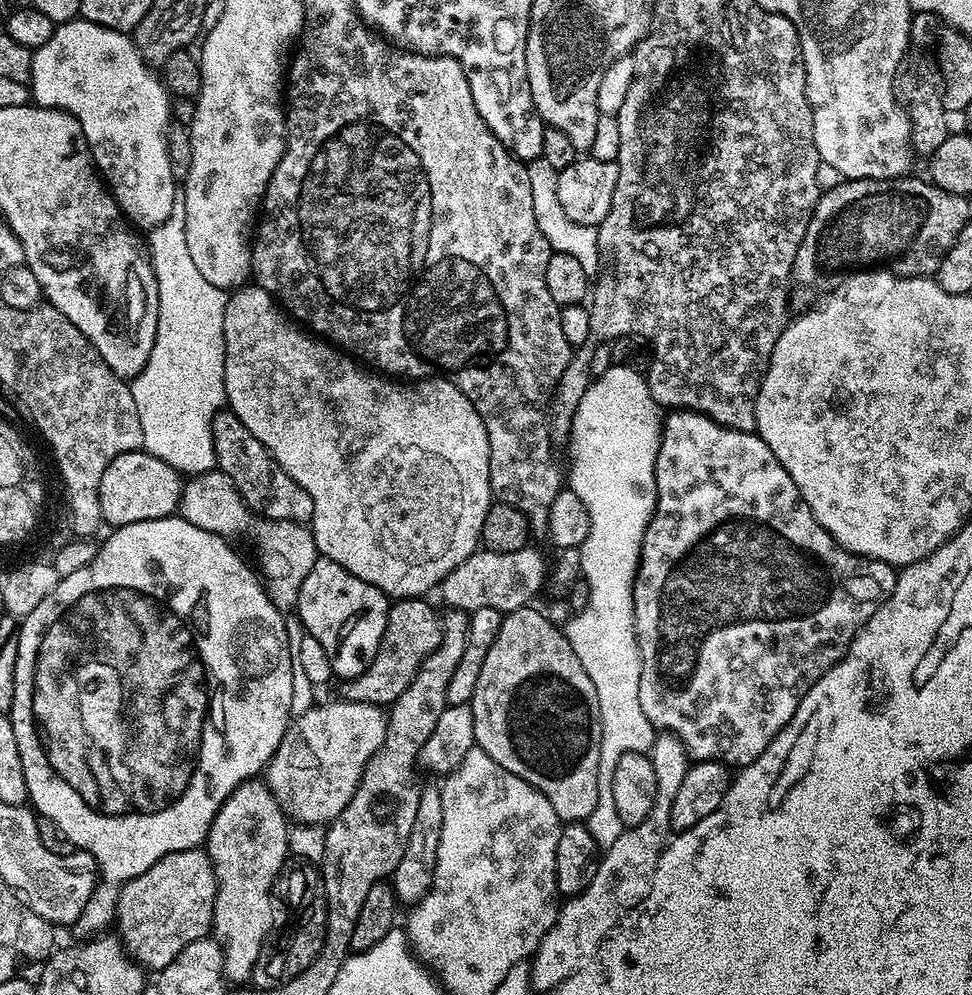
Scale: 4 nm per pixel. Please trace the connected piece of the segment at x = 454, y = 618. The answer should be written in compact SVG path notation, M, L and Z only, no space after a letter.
M448 610L443 613L442 638L438 646L420 664L420 669L414 674L410 686L398 694L398 698L387 709L388 726L386 728L386 739L388 744L396 744L396 748L404 748L404 752L412 752L413 758L419 761L419 752L422 750L430 734L434 731L444 708L449 706L446 698L446 690L450 686L450 677L458 666L459 659L462 658L462 650L466 648L466 638L468 637L469 613L459 610Z

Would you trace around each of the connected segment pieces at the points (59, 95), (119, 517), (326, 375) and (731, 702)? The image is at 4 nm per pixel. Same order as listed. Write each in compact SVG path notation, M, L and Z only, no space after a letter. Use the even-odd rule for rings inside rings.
M68 18L68 21L66 20L57 23L52 29L52 36L49 40L41 48L33 51L32 75L30 77L31 99L41 108L60 108L64 112L71 114L80 123L82 134L88 143L88 150L92 153L92 162L95 164L97 172L100 173L108 191L116 199L116 205L119 206L125 221L131 222L137 229L145 228L145 230L151 230L157 228L164 220L173 215L175 208L172 207L175 204L177 207L178 204L178 180L177 177L172 175L172 163L168 157L168 129L170 121L173 119L173 117L171 118L172 104L168 101L170 92L164 87L163 79L157 73L156 76L152 73L155 71L144 61L140 49L136 46L135 39L131 35L116 32L113 28L107 28L83 18Z
M143 450L118 454L106 466L98 486L99 515L111 526L171 516L180 507L181 489L181 473L166 466L162 458L154 458Z
M255 282L237 287L224 301L224 395L227 407L240 419L242 426L246 426L248 433L266 446L278 466L282 466L282 470L286 470L286 474L290 474L290 478L294 478L294 482L310 494L314 502L310 529L317 553L323 559L338 562L338 566L350 570L354 578L370 582L370 586L382 590L389 598L420 598L428 594L424 592L439 586L458 565L466 562L466 558L473 556L481 547L482 522L486 522L486 510L490 510L494 502L490 486L490 438L478 410L455 380L440 375L429 380L416 380L413 384L395 384L392 381L395 379L375 371L367 372L363 366L339 347L293 323L276 297Z
M676 410L671 413L672 416L663 421L662 431L660 434L660 449L658 450L658 458L656 459L656 482L657 485L672 484L668 489L662 492L662 508L665 508L670 515L676 516L676 525L672 528L672 544L676 547L676 553L668 560L668 577L664 580L664 589L660 592L660 621L656 624L656 588L652 584L648 584L648 580L644 574L637 575L636 584L632 587L632 597L634 598L634 606L636 607L636 637L638 638L638 646L640 647L640 656L644 660L642 666L642 678L638 682L638 698L642 702L642 710L646 714L646 718L657 730L670 732L684 743L684 748L688 752L689 757L693 761L697 760L718 760L721 762L729 762L733 760L736 766L752 764L762 750L766 748L768 743L784 729L786 722L790 720L794 714L794 710L800 705L800 696L802 685L805 683L804 676L808 676L809 681L819 678L826 670L833 668L839 660L844 657L848 650L848 644L855 638L856 633L860 631L860 627L870 619L888 598L888 593L894 590L896 585L897 569L891 564L882 562L881 560L869 560L867 556L856 556L853 552L847 552L837 540L832 537L816 521L814 514L810 510L810 506L806 506L806 502L802 498L802 494L798 490L798 486L794 486L794 482L790 478L790 474L786 474L786 470L782 466L782 462L778 462L778 458L774 458L774 450L770 450L770 446L766 446L766 442L756 432L739 432L733 428L727 428L724 424L719 424L717 420L711 420L709 416L701 416L699 412L689 412L687 410Z

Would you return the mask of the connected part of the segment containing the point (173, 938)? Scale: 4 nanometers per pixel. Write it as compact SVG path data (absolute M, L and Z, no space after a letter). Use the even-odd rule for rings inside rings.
M203 847L187 848L162 857L150 870L128 880L116 903L115 923L124 949L145 969L170 966L190 942L205 939L212 930L216 876Z

